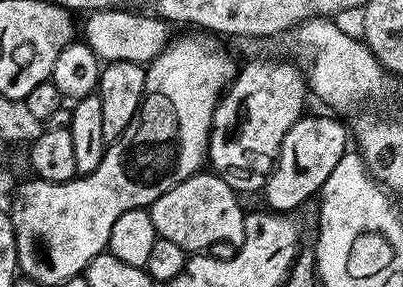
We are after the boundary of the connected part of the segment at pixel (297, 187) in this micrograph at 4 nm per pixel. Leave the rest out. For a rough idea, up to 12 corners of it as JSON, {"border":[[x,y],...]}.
{"border":[[338,116],[289,127],[267,174],[266,208],[287,215],[348,152]]}

